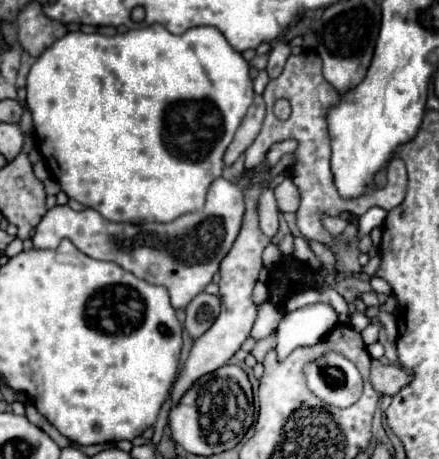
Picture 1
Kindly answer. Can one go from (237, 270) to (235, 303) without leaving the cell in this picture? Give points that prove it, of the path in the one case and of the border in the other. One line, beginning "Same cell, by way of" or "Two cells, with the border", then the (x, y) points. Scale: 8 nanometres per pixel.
Same cell, by way of (232, 287)

